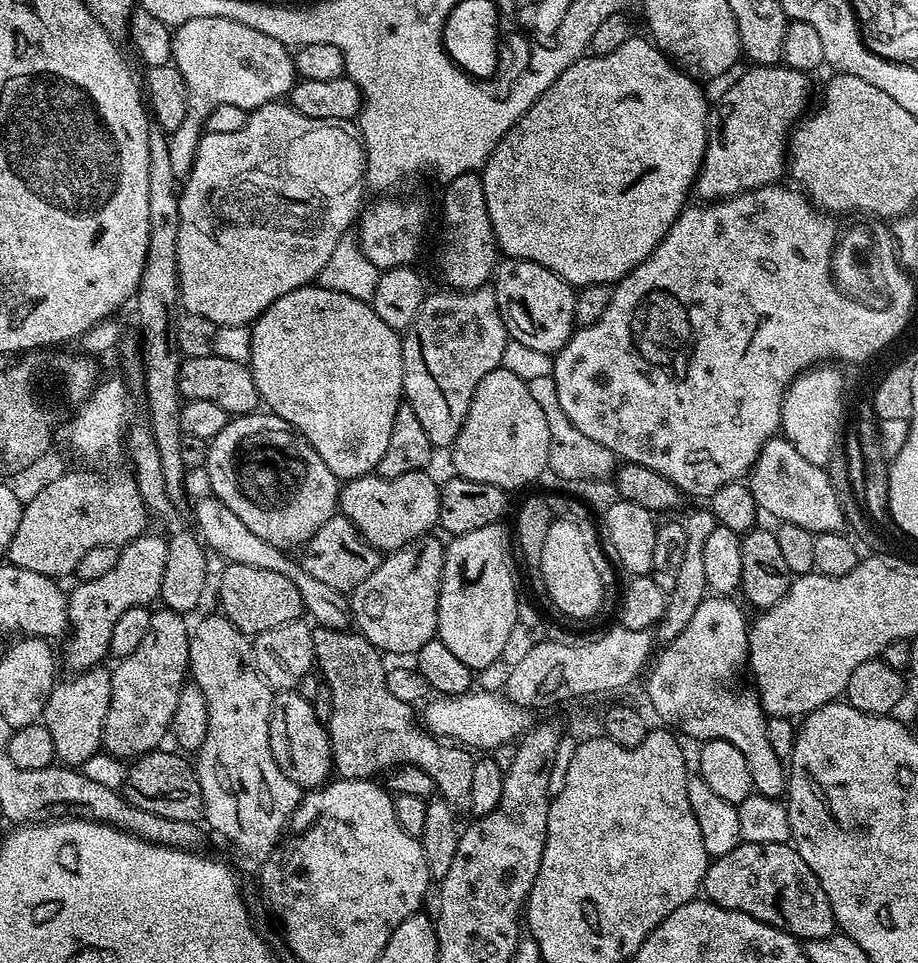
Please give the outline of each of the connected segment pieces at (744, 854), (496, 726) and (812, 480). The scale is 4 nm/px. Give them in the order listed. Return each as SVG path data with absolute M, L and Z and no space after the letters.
M742 842L730 854L717 856L711 861L704 875L702 892L713 904L738 910L742 914L750 914L762 922L775 928L781 928L801 942L817 940L833 935L837 931L836 919L830 906L830 898L826 898L826 890L818 882L814 870L802 862L791 843L785 844L750 844Z
M469 690L461 696L440 696L422 712L422 724L433 736L447 738L469 749L500 748L507 740L515 741L524 735L530 727L529 709L519 708L517 704L503 695L495 696L492 692Z
M783 435L773 436L762 446L760 457L750 473L750 487L752 497L756 499L757 509L761 513L769 512L770 515L777 516L777 521L786 524L794 523L794 525L800 526L813 534L845 531L844 511L827 471L821 465L806 462L806 458L802 458L802 454L798 454L798 450L794 450L794 446L789 440L785 440Z

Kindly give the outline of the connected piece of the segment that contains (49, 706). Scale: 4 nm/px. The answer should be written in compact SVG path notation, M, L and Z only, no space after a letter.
M97 666L69 677L69 680L61 679L52 687L50 698L46 698L42 723L46 730L50 730L56 760L64 766L83 766L90 757L101 751L104 743L104 723L106 710L110 710L112 674L107 667Z

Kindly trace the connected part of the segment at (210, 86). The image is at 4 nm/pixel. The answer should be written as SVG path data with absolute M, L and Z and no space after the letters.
M194 18L190 22L179 25L179 27L175 29L172 37L172 60L174 61L174 67L184 75L184 83L187 91L191 93L191 95L193 92L194 95L201 96L204 100L209 100L208 104L212 106L220 103L229 103L232 106L249 110L261 108L264 104L270 104L287 97L289 93L291 93L292 85L295 84L298 79L296 62L289 45L278 38L270 38L270 34L262 34L262 30L254 30L254 26L246 26L242 22L234 22L230 18Z

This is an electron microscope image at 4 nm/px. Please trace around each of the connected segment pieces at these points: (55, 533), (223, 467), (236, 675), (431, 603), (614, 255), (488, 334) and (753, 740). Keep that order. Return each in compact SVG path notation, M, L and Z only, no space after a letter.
M64 472L61 476L54 477L32 501L24 504L24 513L18 522L18 530L14 530L6 560L22 570L43 576L71 577L88 550L107 544L123 546L130 540L137 540L145 535L147 528L144 527L148 520L150 521L150 513L139 492L139 486L131 475L123 476L120 472L112 472L109 476L99 476L96 472Z
M257 410L229 419L214 439L208 441L203 475L208 475L211 495L234 512L235 517L252 530L258 538L283 550L303 545L330 517L337 515L340 502L341 481L318 458L318 454L299 432L287 427L279 416L268 410Z
M217 614L200 620L191 629L188 641L190 654L188 667L191 679L196 679L195 687L205 702L209 716L209 728L194 760L196 777L202 786L204 799L203 819L216 832L221 832L228 840L240 844L240 848L250 855L267 857L281 843L280 835L284 827L289 827L292 813L300 805L302 789L286 778L270 750L270 712L274 692L267 681L260 676L253 656L253 641L245 633L239 632L227 616Z
M429 534L418 540L411 540L396 552L387 553L380 564L357 588L350 593L351 619L361 636L379 648L381 653L397 652L398 655L415 654L426 642L430 642L437 635L438 598L440 597L440 579L444 565L443 543L435 540L435 535Z
M633 34L618 50L610 50L597 56L585 54L562 71L560 77L528 110L520 115L520 120L498 142L498 146L484 163L482 175L486 190L486 210L490 210L490 222L496 235L499 251L514 260L529 260L538 266L546 266L573 286L585 284L615 285L626 274L630 274L666 238L670 226L680 217L689 203L688 192L693 191L696 176L704 161L708 141L708 121L710 101L699 79L681 70L669 57L665 56L651 39L643 40L640 34Z
M483 286L480 288L466 288L463 290L443 290L444 292L429 291L425 295L422 306L418 310L418 314L414 318L414 322L403 333L402 336L402 366L404 367L404 400L414 410L414 414L418 414L418 422L422 422L422 430L426 430L426 438L430 438L433 449L444 450L451 449L452 443L458 438L458 434L464 425L466 414L470 410L470 402L474 390L478 386L478 382L482 382L482 378L486 378L486 374L490 374L495 368L502 365L502 350L506 350L509 342L509 334L506 326L502 322L502 314L498 310L498 302L496 301L496 290L492 286Z
M715 594L705 596L698 610L694 610L690 622L686 622L686 630L682 630L682 634L678 634L661 647L664 649L661 650L660 657L657 658L656 665L648 676L646 687L654 709L669 729L685 736L693 736L701 742L725 740L730 742L730 746L738 746L738 750L742 750L742 758L746 758L750 766L754 792L758 795L780 798L785 795L788 787L789 773L782 757L774 754L770 738L766 738L769 717L760 707L760 701L755 695L743 696L728 685L739 674L740 667L742 669L745 667L748 659L750 624L747 619L744 621L744 612L734 601L735 599Z

